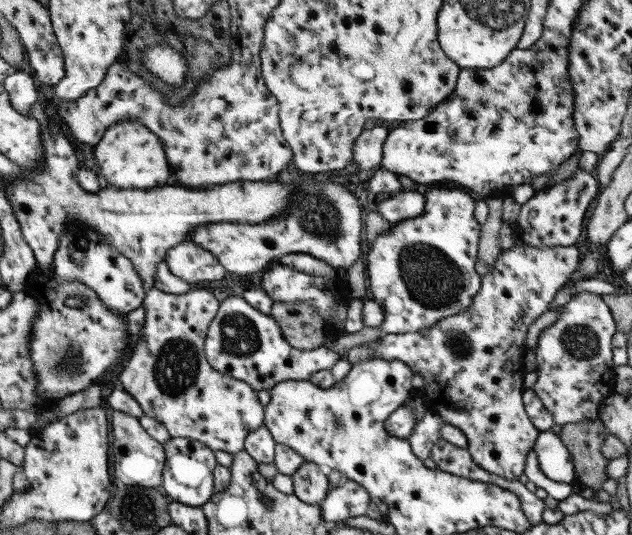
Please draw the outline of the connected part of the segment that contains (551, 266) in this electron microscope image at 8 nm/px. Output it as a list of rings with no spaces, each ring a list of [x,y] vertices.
[[[517,237],[511,249],[500,253],[493,270],[482,276],[481,287],[465,311],[448,315],[426,330],[406,334],[384,334],[379,346],[375,348],[367,345],[355,346],[346,353],[346,359],[351,364],[373,357],[404,361],[414,373],[420,373],[423,377],[426,407],[440,415],[445,423],[454,425],[463,432],[467,438],[467,451],[479,467],[509,481],[519,480],[524,474],[526,455],[534,449],[540,431],[531,423],[522,400],[525,390],[523,379],[527,372],[521,365],[521,357],[527,348],[521,345],[519,341],[521,333],[517,333],[515,327],[527,325],[521,317],[523,311],[527,313],[531,311],[531,301],[533,301],[532,323],[549,309],[555,294],[563,289],[569,277],[579,269],[580,255],[583,254],[575,245],[531,247],[527,243],[522,243]]]

